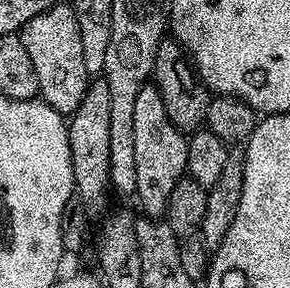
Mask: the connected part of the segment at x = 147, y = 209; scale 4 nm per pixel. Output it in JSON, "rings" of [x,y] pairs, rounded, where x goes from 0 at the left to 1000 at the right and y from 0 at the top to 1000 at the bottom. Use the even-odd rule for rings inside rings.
{"rings":[[[500,288],[472,326],[459,368],[459,486],[472,538],[472,649],[462,681],[479,684],[479,712],[503,750],[559,757],[572,743],[597,649],[610,649],[645,594],[645,476],[634,451],[607,441],[583,413],[583,385],[569,385],[569,358],[555,358],[555,330],[531,288]]]}

